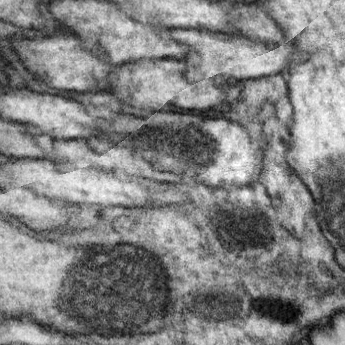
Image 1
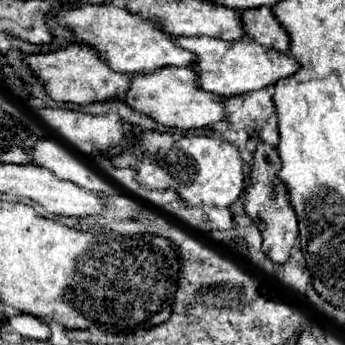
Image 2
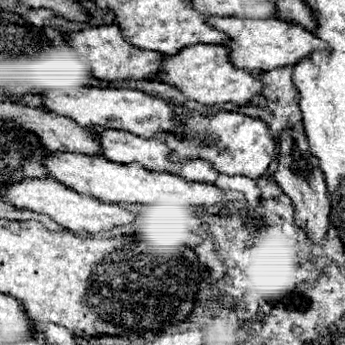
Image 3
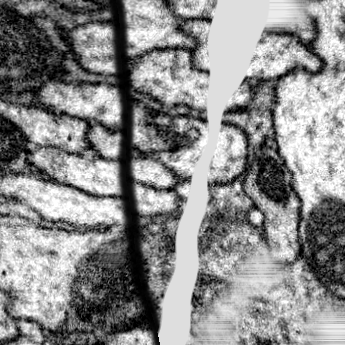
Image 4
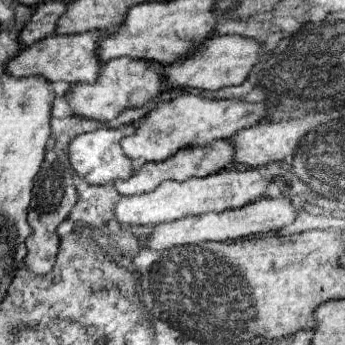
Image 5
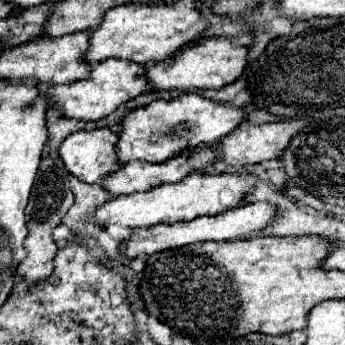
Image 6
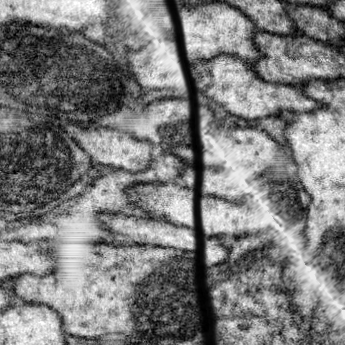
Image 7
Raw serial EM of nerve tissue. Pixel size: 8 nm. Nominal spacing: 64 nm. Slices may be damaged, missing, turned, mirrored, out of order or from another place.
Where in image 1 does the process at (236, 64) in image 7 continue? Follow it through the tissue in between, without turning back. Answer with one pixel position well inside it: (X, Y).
(157, 86)

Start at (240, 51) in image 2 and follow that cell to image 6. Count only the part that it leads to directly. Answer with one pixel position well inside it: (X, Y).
(60, 60)

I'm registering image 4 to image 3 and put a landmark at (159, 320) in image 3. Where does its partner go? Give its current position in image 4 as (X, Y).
(126, 316)

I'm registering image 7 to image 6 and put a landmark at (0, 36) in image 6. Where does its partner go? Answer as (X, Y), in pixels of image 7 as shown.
(325, 33)

